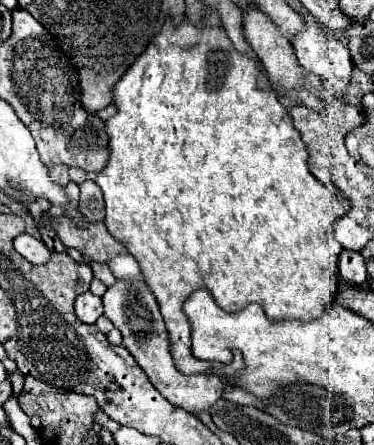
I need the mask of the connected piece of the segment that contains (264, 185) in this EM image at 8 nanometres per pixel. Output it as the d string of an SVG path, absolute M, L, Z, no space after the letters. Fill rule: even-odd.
M166 18L162 30L154 36L150 46L144 48L144 52L134 60L134 64L124 72L124 76L114 84L112 100L116 106L116 114L106 120L106 134L108 134L108 150L110 158L102 172L96 174L94 182L100 186L106 202L106 228L112 234L114 240L126 246L126 250L138 260L140 270L144 274L146 284L154 292L160 312L166 322L166 330L172 338L172 352L178 370L184 370L184 374L220 374L224 378L232 376L236 370L242 368L242 356L236 352L234 360L226 368L210 368L206 362L196 360L190 354L190 328L188 318L182 312L182 304L188 298L190 292L198 288L208 288L216 300L216 304L222 304L226 312L236 312L248 306L250 302L256 302L264 308L264 312L272 320L286 320L286 318L298 318L298 320L314 320L322 316L322 312L330 306L334 294L338 292L338 256L342 252L342 246L334 240L332 226L340 218L340 214L346 214L348 202L344 200L344 194L340 194L338 188L326 186L308 170L308 152L306 146L300 140L300 134L292 126L290 114L286 114L286 106L280 102L276 92L272 90L260 90L258 78L260 78L260 66L254 56L248 56L244 52L238 52L228 38L226 30L222 26L210 26L204 22L180 22L174 24L172 18Z

